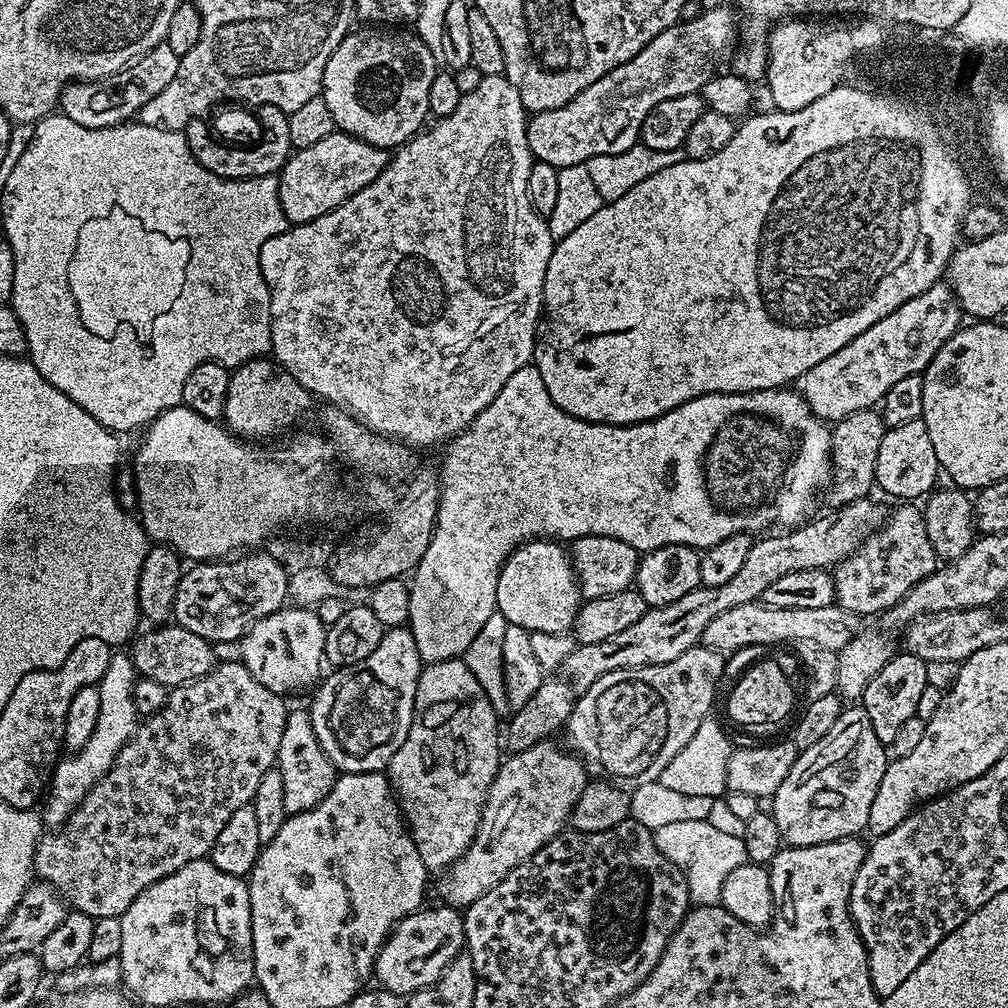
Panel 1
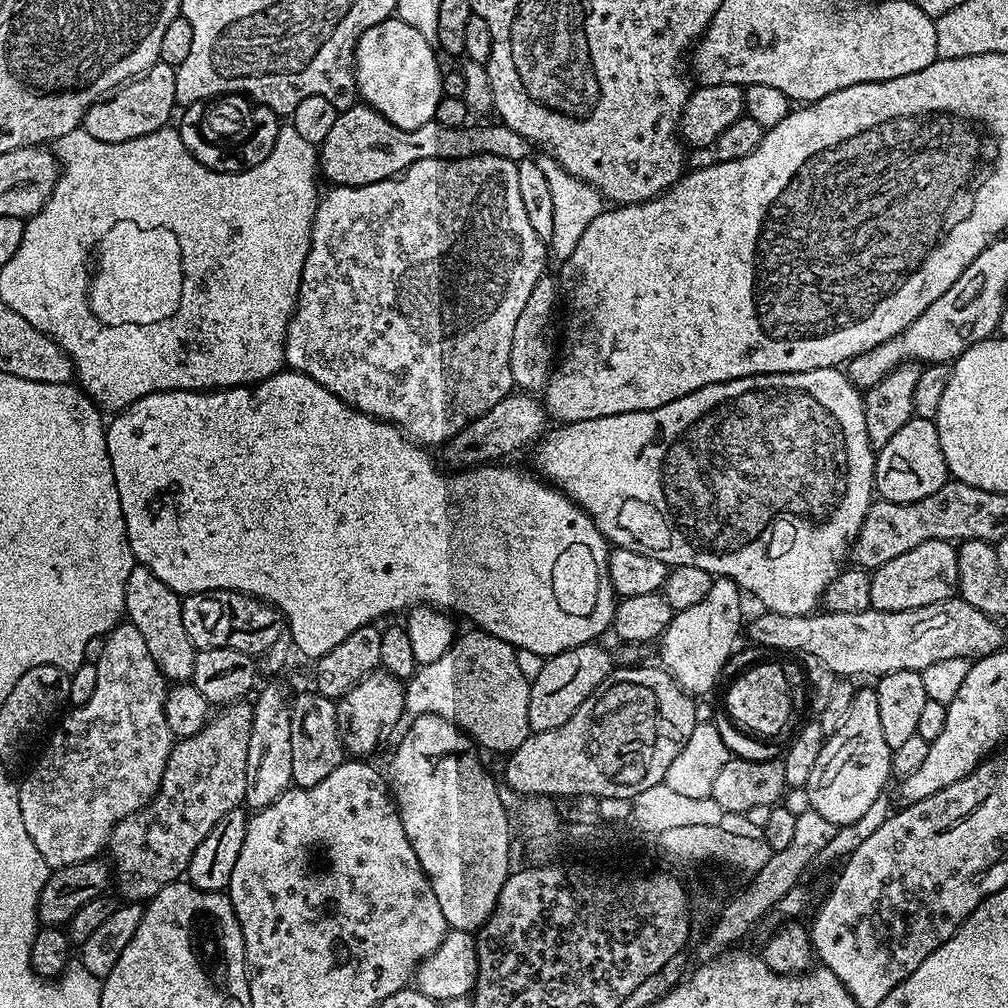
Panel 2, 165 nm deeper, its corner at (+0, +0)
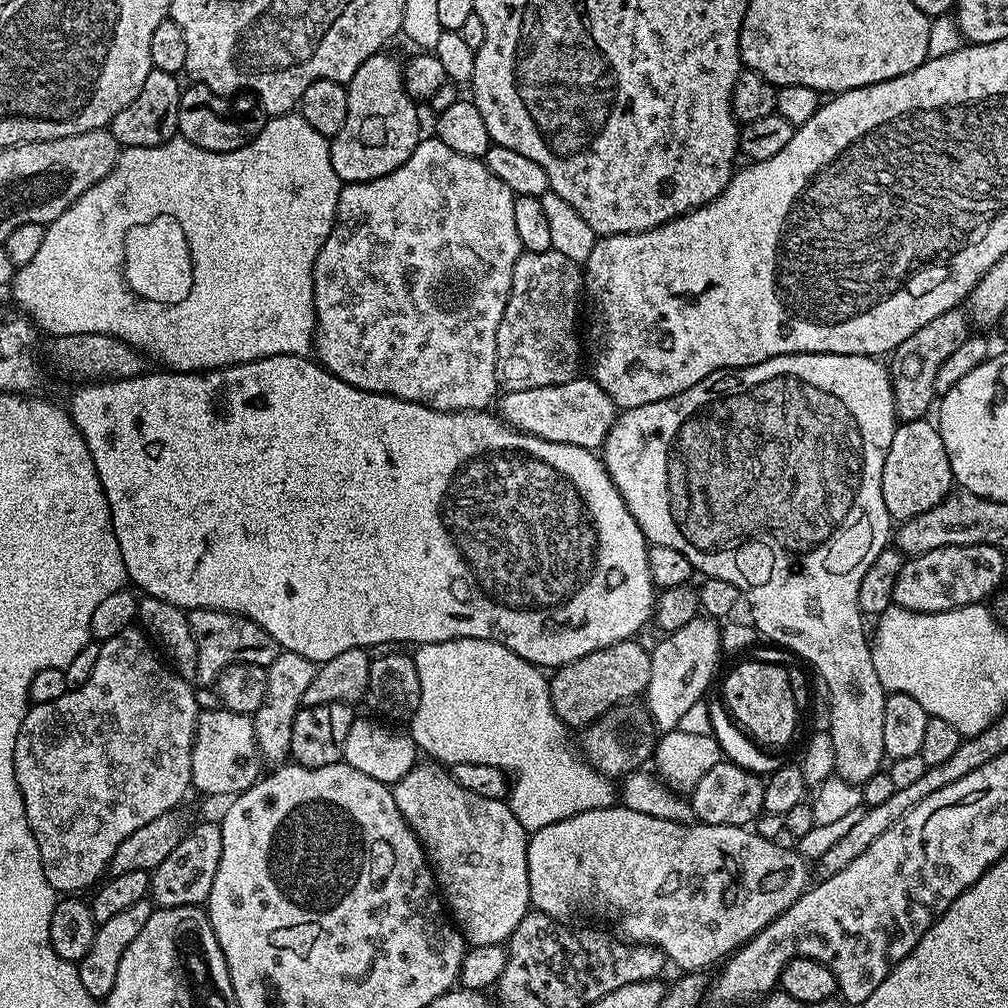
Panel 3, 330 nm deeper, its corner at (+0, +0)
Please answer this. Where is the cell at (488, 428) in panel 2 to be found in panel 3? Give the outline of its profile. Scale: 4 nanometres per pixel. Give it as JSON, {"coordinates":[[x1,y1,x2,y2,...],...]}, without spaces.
{"coordinates":[[577,378,558,386,542,386,538,390,504,392,499,400,498,415,508,427,546,442,562,442,593,450,603,449,606,434,610,434,618,415,610,394,606,394,606,390,591,378]]}

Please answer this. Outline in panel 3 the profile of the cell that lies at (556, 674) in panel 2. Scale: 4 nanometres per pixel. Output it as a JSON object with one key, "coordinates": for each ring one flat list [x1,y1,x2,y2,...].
{"coordinates":[[633,638,630,640,623,640,617,644,606,646,597,652,586,654,582,658,578,658,569,664,563,664,561,668,555,669,551,673,548,689,550,690,550,702,554,714,558,714,558,718,569,729,583,730,592,724,595,720,606,715,612,708,618,708,627,705,635,696,643,697,648,690,648,683,650,682,650,658,651,651,646,647,643,648,639,644,639,639]]}

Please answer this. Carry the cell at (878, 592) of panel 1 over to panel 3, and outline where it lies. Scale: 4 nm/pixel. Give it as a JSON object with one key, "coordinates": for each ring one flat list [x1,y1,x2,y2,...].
{"coordinates":[[967,544,946,546,905,559,902,574,894,582,892,603,911,612,945,612,987,601,987,596,991,597,1004,580,1004,556,994,546]]}

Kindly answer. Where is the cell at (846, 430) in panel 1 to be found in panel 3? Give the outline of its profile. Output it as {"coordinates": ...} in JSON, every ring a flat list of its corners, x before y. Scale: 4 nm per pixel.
{"coordinates":[[954,307,946,314,938,314,938,318,926,322,922,330,914,330,914,334,910,334,910,338,906,338,906,342,902,342,902,346,898,346,891,353,892,393,896,414,901,421,923,420,929,415,931,408,933,411,934,401,938,396,938,366,942,366,942,362,946,362,946,358,950,358,950,354,954,354,954,350,958,350,958,346,962,346,962,342,966,342,969,335,969,317,959,307]]}

